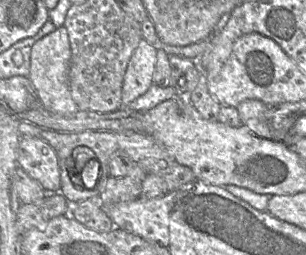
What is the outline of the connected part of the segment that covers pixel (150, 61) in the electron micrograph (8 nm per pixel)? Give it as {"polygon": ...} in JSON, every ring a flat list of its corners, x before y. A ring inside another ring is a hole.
{"polygon":[[141,39,126,68,122,85,121,108,145,94,154,84,156,62,157,49]]}

